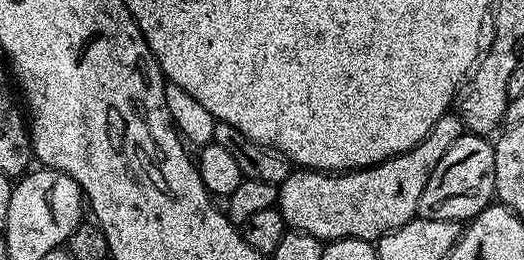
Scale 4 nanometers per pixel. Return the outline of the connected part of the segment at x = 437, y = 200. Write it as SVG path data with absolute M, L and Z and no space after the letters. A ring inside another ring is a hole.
M464 134L449 146L437 170L429 174L425 194L421 194L418 215L425 220L470 222L492 203L495 196L495 145L486 136Z

